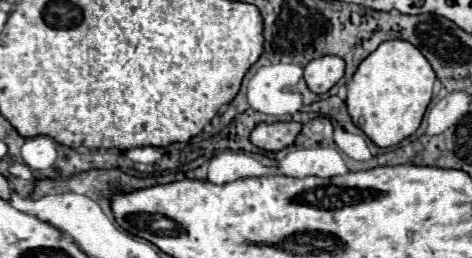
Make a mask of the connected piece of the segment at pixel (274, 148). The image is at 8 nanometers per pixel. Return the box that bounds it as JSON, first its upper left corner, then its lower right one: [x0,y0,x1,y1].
[250,122,302,152]

